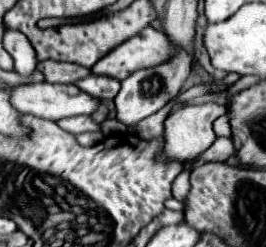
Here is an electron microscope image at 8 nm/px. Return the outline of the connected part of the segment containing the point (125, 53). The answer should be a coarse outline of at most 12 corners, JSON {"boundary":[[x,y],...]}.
{"boundary":[[146,27],[90,71],[122,81],[168,63],[176,47]]}

